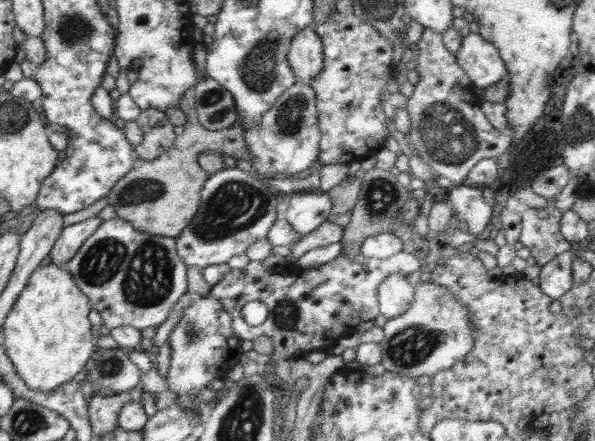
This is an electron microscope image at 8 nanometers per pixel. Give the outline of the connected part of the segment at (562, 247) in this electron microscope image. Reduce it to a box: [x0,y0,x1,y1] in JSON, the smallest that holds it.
[519,205,571,266]

